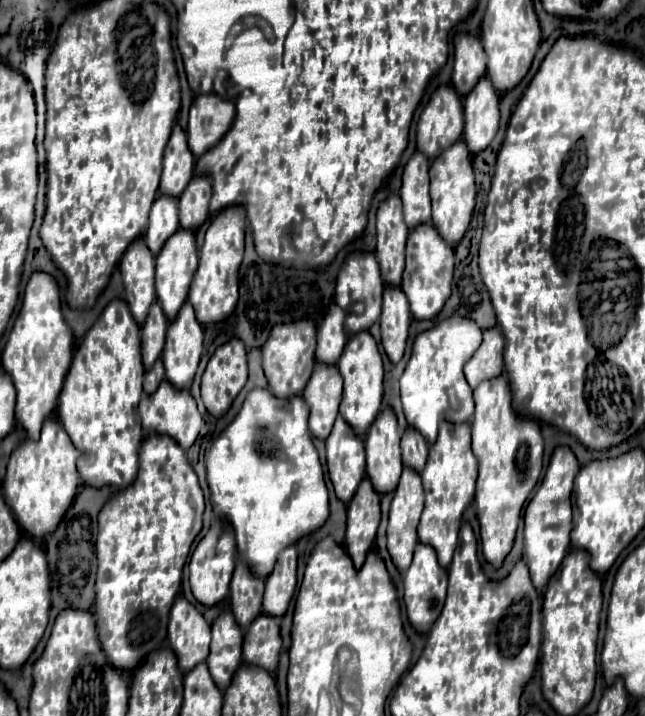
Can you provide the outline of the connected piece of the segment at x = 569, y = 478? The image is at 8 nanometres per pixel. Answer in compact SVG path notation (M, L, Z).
M558 446L552 452L548 470L544 474L544 480L526 506L524 512L524 558L532 574L532 582L538 592L544 590L548 578L558 570L562 558L570 550L570 530L572 530L572 486L574 478L580 472L580 464L574 456L574 452L568 446Z

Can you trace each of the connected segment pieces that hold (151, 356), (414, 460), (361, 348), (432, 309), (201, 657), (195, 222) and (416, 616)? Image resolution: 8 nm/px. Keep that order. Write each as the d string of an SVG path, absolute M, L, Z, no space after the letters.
M154 302L150 306L150 314L142 324L142 358L144 366L152 366L152 362L162 354L164 348L164 330L168 328L168 318L162 312L160 304Z
M412 426L404 430L402 436L402 460L406 466L412 466L416 472L424 468L424 462L428 458L428 442L426 438Z
M362 330L354 336L348 338L346 348L338 360L338 370L344 378L344 392L342 392L342 402L340 402L340 414L344 420L356 430L356 434L364 436L368 426L374 422L380 404L382 404L382 356L378 352L378 344L374 336L368 330Z
M424 222L424 226L416 226L408 234L408 246L406 246L406 270L402 276L402 290L408 296L412 316L416 320L434 318L444 302L448 300L448 294L452 292L452 272L454 272L454 248L440 238L438 230Z
M178 596L170 610L168 640L172 650L176 650L182 672L188 672L198 662L204 662L210 652L210 624L184 596Z
M194 176L184 192L178 198L180 210L180 226L188 230L196 230L210 214L208 204L212 196L212 180L210 176Z
M418 542L418 546L414 550L414 560L404 574L404 604L406 604L408 620L418 632L426 634L430 630L432 622L440 616L440 610L444 606L446 588L448 588L448 570L438 564L436 550L430 544Z

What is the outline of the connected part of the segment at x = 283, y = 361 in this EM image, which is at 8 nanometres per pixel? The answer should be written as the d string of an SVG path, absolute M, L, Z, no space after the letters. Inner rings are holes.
M294 320L288 324L276 324L270 330L266 344L262 346L262 368L268 378L268 388L278 398L290 398L302 394L308 378L314 368L314 350L316 350L316 326L312 320Z

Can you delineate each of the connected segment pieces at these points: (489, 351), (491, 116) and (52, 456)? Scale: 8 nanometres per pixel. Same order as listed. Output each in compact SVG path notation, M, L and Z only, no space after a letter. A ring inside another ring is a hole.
M498 328L484 330L484 338L476 354L470 358L470 362L464 366L466 380L472 388L476 388L482 380L494 378L496 374L502 374L504 370L504 336Z
M482 76L478 84L464 96L464 142L472 154L484 150L498 130L498 100L500 94L488 76Z
M56 418L44 420L42 436L38 442L26 438L14 448L8 462L6 478L2 482L2 490L18 524L30 536L42 540L52 530L56 530L60 518L64 516L64 510L68 510L68 506L72 504L72 498L76 496L80 484L80 476L76 470L78 456L80 452L72 446L72 440Z

